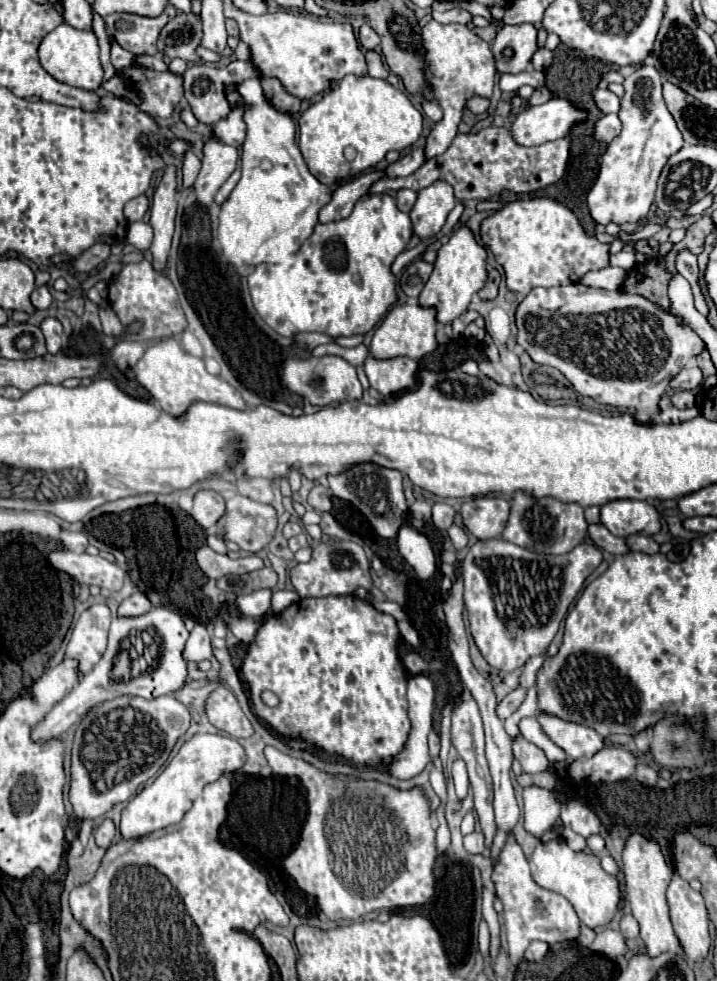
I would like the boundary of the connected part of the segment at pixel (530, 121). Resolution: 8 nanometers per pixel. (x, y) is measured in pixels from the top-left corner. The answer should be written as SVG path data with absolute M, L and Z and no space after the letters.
M555 97L543 105L537 107L529 107L525 111L519 113L519 117L515 117L515 123L511 125L511 133L515 137L515 141L519 145L543 145L547 141L555 141L561 137L567 137L571 127L577 123L585 123L587 121L587 111L575 107L571 101Z

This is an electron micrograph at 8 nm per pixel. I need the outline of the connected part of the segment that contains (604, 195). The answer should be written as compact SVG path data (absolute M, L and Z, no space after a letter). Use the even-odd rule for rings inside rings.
M641 65L639 69L631 71L625 81L625 95L621 97L621 133L611 141L607 151L601 159L601 169L597 175L595 185L587 195L587 207L593 221L607 223L637 223L647 217L649 207L655 197L657 179L661 169L665 167L667 159L683 147L681 131L671 117L663 93L661 93L661 75L651 65ZM643 155L643 157L641 157ZM647 155L647 157L645 157Z

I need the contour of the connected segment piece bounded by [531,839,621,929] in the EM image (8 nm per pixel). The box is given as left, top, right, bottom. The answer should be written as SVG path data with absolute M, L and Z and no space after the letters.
M553 839L549 843L537 845L531 857L531 873L537 885L563 895L575 907L579 919L591 929L607 925L619 909L621 893L617 877L605 873L597 855L583 851L577 853L563 839Z

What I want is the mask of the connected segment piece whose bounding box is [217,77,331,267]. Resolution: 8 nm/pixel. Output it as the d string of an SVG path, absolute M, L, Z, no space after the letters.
M247 79L239 85L239 93L243 95L243 103L249 105L243 119L247 123L247 139L241 151L241 179L233 189L231 197L221 205L219 213L219 229L217 241L221 251L231 267L241 265L259 265L259 263L281 263L289 255L297 253L299 247L311 237L313 227L317 225L317 213L323 205L331 201L331 189L317 181L295 143L295 123L287 113L277 111L263 95L261 81Z

